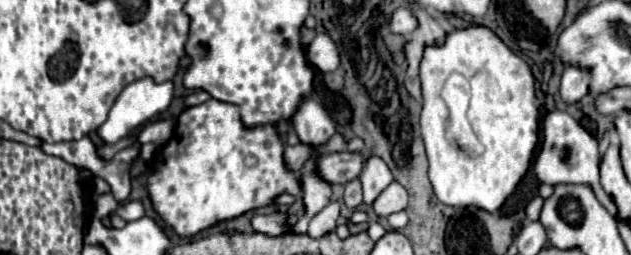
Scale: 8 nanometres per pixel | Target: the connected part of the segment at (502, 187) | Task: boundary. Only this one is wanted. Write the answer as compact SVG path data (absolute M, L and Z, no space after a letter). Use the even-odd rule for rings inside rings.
M469 26L447 32L443 44L425 46L419 76L423 92L421 134L429 158L429 178L437 198L447 206L479 206L487 212L495 212L525 176L539 140L540 106L531 66L513 54L487 26ZM453 74L461 76L467 86L467 100L461 102L461 108L449 106L443 100L443 88Z

